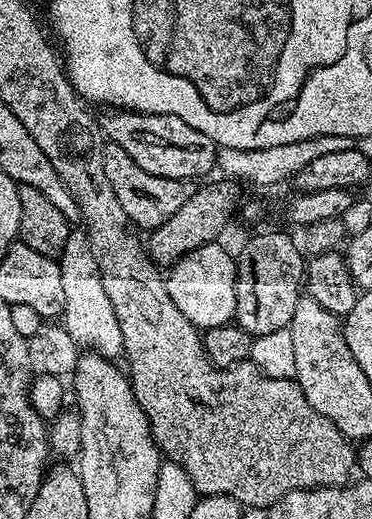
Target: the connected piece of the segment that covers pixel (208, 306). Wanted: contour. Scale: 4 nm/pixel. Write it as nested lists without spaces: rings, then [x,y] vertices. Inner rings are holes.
[[[221,242],[199,246],[199,250],[191,250],[182,256],[168,269],[165,285],[179,314],[183,314],[183,318],[187,318],[187,322],[194,324],[198,330],[223,326],[235,317],[237,262],[234,253],[229,253]]]

